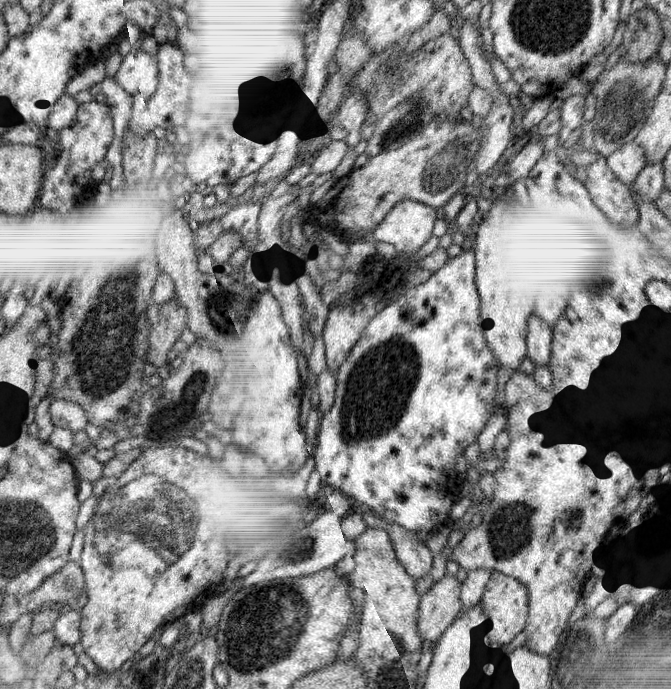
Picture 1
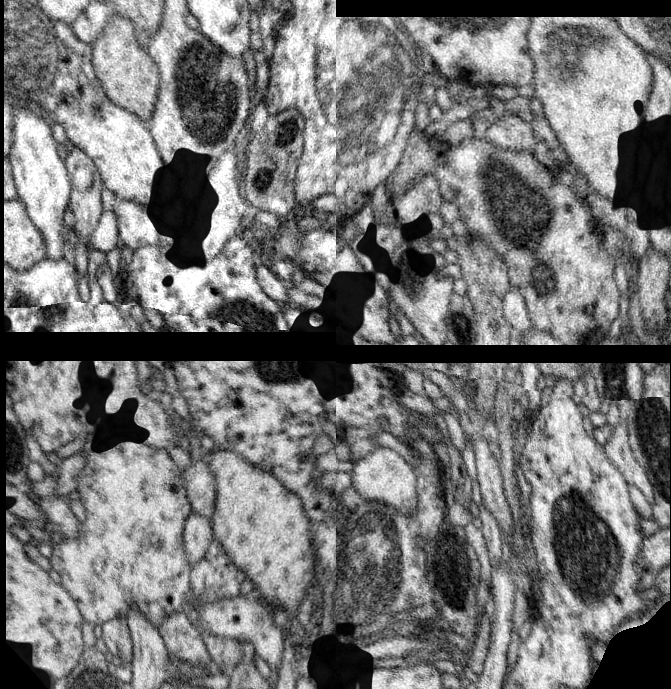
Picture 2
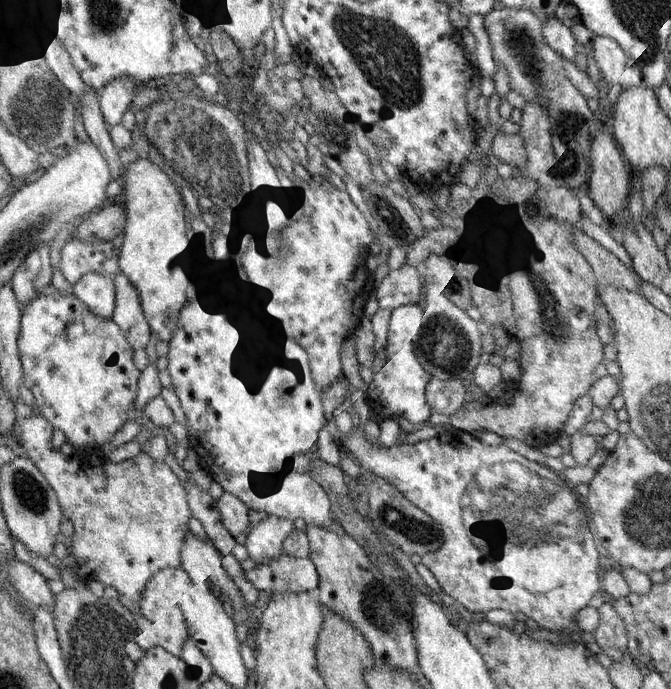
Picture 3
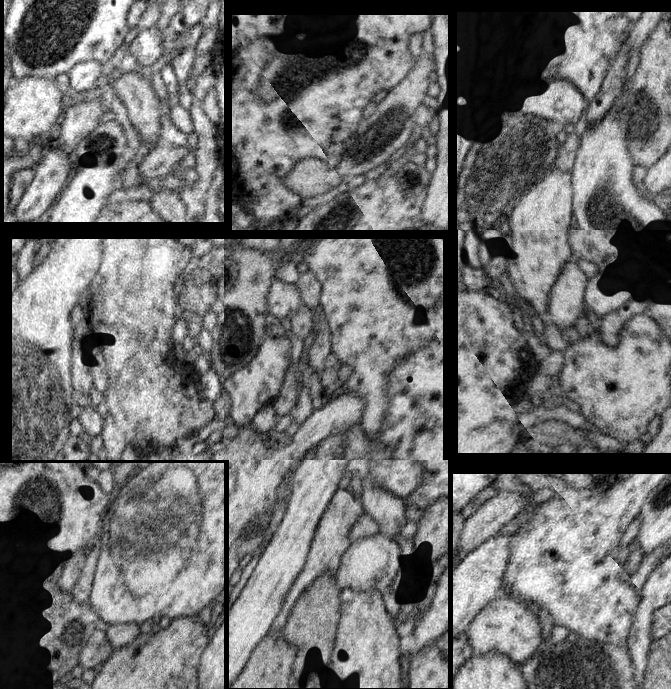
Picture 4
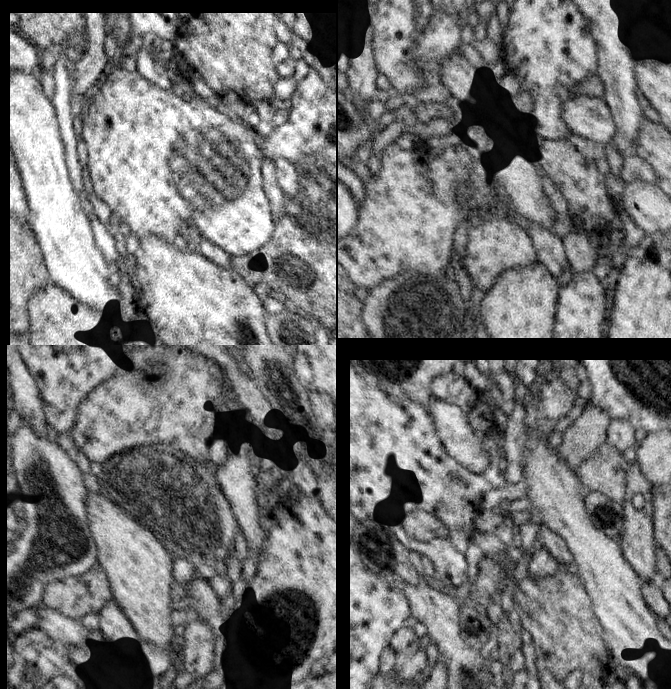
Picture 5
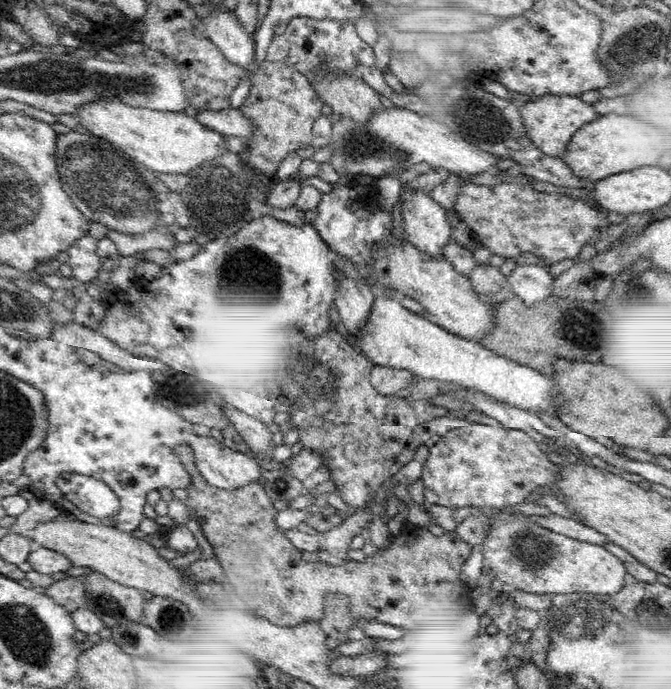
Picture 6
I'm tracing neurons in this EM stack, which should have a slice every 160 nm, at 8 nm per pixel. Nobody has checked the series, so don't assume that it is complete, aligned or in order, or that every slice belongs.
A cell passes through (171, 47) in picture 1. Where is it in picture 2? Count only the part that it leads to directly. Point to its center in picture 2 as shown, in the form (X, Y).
(617, 450)

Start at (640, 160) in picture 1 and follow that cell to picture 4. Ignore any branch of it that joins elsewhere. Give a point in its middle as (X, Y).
(667, 171)

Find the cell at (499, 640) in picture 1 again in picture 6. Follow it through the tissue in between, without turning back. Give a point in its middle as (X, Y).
(552, 118)

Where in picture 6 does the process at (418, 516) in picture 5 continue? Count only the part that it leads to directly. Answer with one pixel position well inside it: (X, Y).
(416, 584)

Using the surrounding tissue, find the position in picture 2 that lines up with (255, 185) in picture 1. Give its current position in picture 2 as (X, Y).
(512, 431)

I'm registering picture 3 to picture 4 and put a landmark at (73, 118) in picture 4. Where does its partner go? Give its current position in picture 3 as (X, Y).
(600, 123)

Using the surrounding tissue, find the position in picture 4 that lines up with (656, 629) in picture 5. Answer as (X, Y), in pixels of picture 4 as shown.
(38, 270)

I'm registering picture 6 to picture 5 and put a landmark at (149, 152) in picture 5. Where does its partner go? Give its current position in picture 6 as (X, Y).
(500, 488)

